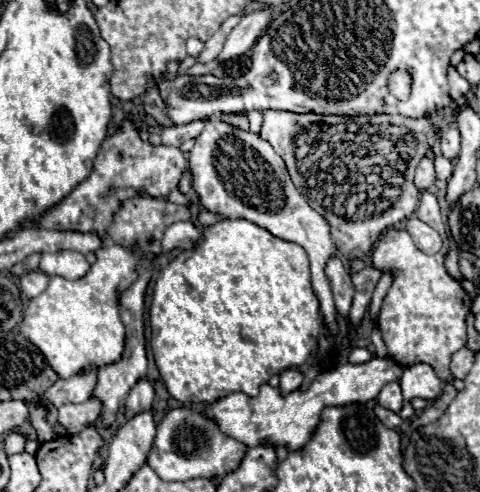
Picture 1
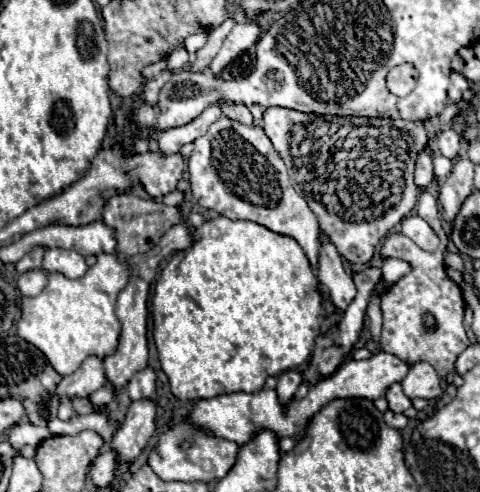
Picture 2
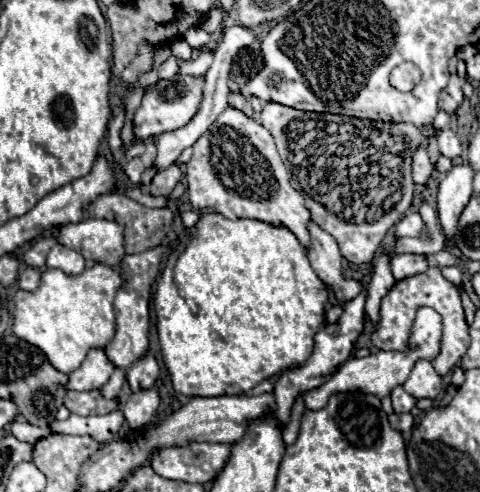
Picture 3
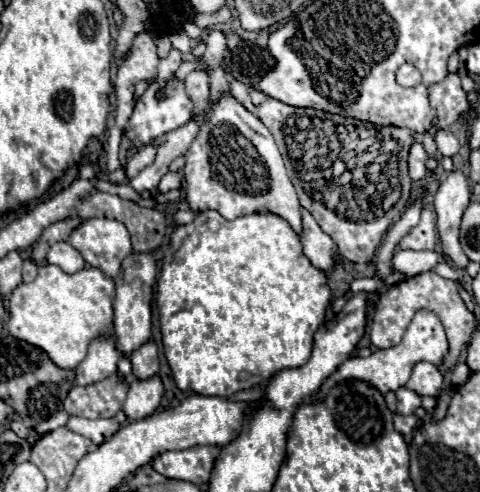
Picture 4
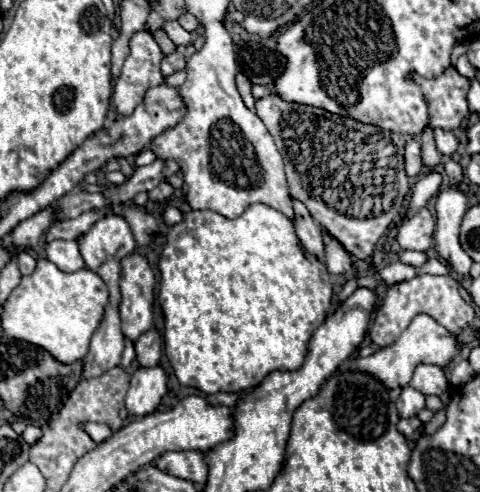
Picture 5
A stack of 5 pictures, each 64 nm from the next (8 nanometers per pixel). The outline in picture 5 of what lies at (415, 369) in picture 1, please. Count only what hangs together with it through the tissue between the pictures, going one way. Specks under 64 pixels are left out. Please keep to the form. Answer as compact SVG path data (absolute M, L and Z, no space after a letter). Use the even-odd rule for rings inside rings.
M420 364L414 370L414 376L410 380L410 386L416 388L418 392L426 394L426 396L428 394L440 396L444 390L450 388L444 370L440 366L432 366L432 364Z

